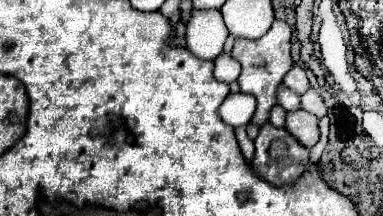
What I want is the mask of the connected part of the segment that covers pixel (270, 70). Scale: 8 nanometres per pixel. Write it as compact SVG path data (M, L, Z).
M274 20L272 28L258 40L244 40L244 38L238 38L234 42L234 48L232 48L232 58L236 58L240 64L242 64L242 74L238 78L238 84L242 88L242 92L248 92L256 98L258 106L256 106L256 112L254 112L254 118L252 122L262 126L264 122L268 122L268 114L270 114L270 108L276 104L276 88L278 84L282 82L284 74L290 70L292 66L292 58L290 58L290 36L292 36L292 28L282 22L282 20Z

